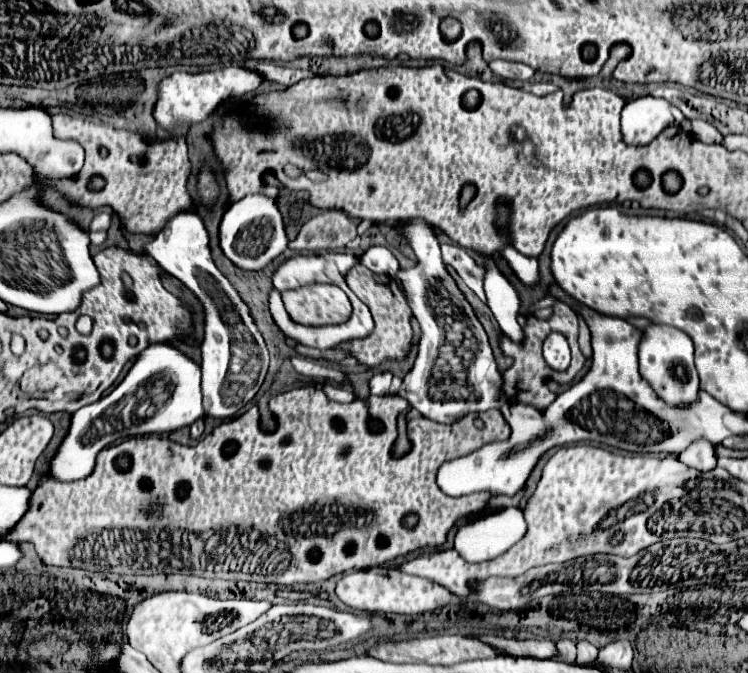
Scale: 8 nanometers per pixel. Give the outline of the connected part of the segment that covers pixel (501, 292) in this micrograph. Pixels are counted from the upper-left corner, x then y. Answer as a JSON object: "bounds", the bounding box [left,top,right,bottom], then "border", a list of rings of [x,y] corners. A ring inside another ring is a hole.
{"bounds":[477,252,523,340],"border":[[[477,252],[483,258],[485,266],[485,296],[487,296],[487,306],[491,308],[499,328],[503,334],[507,334],[511,340],[521,340],[523,338],[522,326],[517,322],[517,316],[521,306],[519,292],[515,286],[499,272],[495,260],[487,254]]]}

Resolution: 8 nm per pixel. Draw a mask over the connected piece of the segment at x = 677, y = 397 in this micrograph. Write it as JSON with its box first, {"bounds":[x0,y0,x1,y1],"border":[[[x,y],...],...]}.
{"bounds":[639,324,699,406],"border":[[[649,324],[643,328],[639,346],[639,370],[663,402],[669,402],[671,406],[697,402],[699,378],[693,364],[693,342],[685,332],[661,324]]]}

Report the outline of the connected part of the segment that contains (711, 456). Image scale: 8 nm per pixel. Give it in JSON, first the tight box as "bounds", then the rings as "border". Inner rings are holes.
{"bounds":[679,438,717,472],"border":[[[697,438],[695,442],[691,442],[691,446],[687,446],[681,454],[679,454],[679,460],[695,470],[701,470],[701,472],[707,472],[707,470],[713,470],[715,464],[717,464],[717,458],[715,458],[715,446],[707,440],[707,438]]]}

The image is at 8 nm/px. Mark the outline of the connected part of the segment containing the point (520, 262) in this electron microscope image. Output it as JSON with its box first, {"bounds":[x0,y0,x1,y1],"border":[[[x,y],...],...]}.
{"bounds":[503,246,539,284],"border":[[[505,246],[503,248],[503,256],[509,262],[509,266],[513,268],[513,272],[519,276],[519,280],[523,284],[535,284],[539,278],[539,266],[537,266],[537,258],[529,258],[519,254],[513,246]]]}

